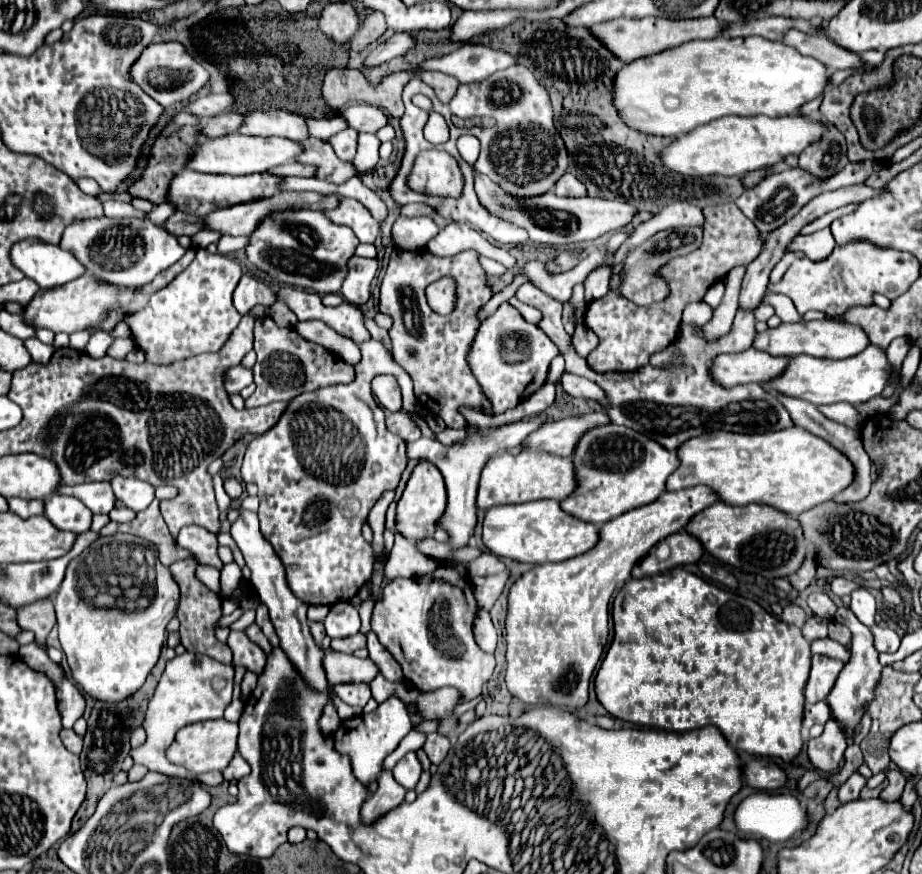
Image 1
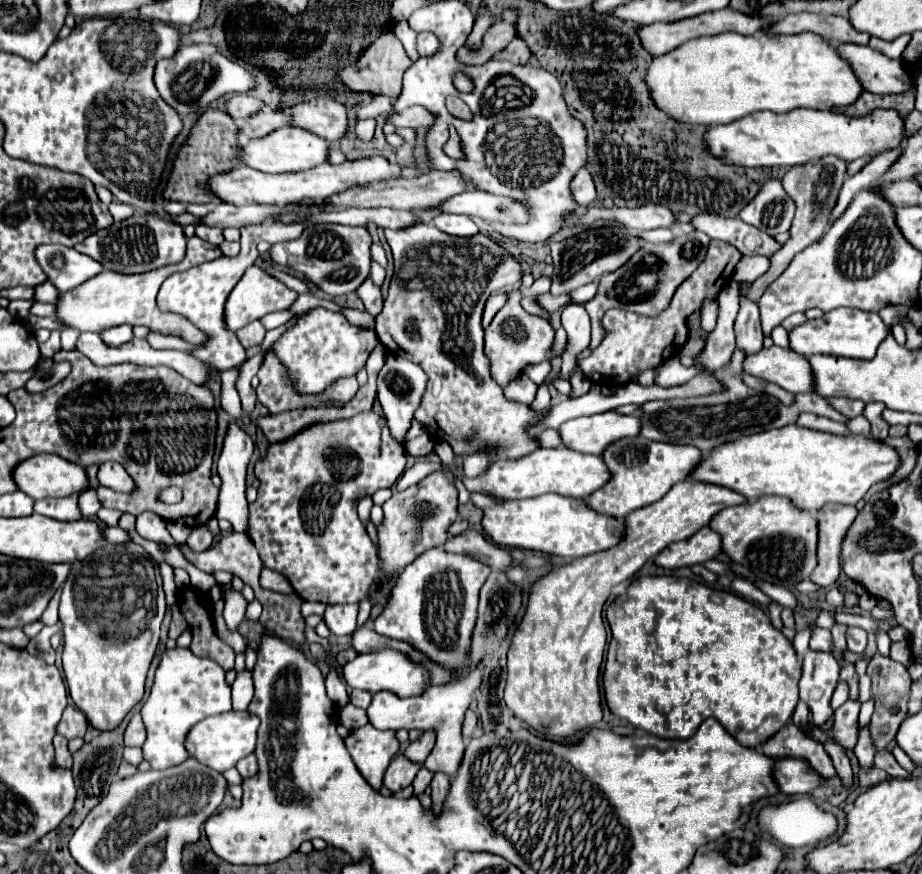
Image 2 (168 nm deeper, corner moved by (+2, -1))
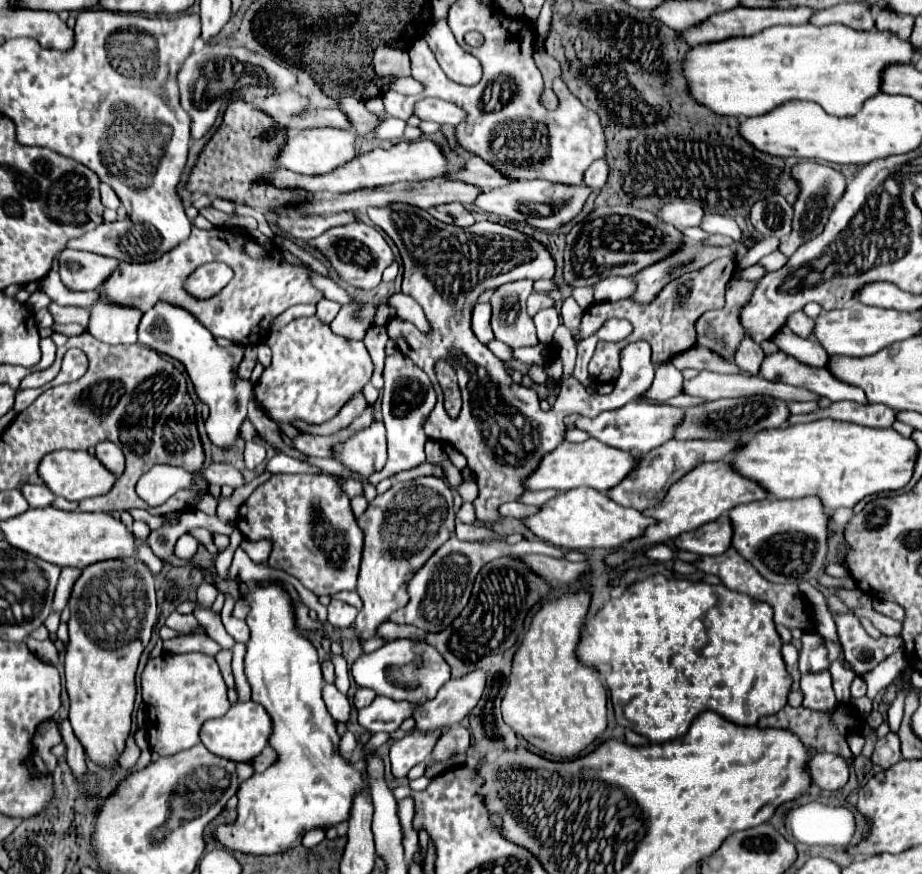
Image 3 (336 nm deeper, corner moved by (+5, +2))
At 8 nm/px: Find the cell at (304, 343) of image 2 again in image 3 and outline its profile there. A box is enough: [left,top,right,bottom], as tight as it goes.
[255,316,373,424]

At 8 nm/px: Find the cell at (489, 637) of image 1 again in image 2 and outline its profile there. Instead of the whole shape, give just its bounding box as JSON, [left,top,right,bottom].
[366,667,482,775]

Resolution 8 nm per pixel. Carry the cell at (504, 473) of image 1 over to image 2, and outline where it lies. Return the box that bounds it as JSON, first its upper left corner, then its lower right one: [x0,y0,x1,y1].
[462,447,610,499]

